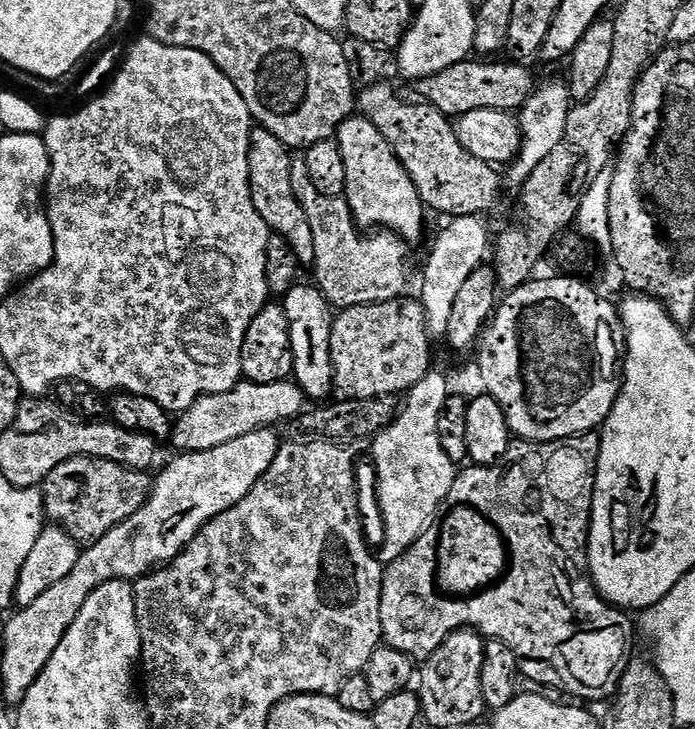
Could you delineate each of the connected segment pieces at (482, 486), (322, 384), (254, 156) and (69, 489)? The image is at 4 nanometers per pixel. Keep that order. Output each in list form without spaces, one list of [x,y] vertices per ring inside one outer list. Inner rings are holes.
[[[583,432],[580,436],[551,440],[549,444],[517,439],[508,445],[504,457],[496,464],[469,466],[465,472],[463,469],[457,475],[450,494],[440,505],[440,510],[428,529],[393,564],[387,565],[380,599],[383,643],[413,658],[427,658],[431,652],[438,650],[440,643],[450,633],[475,630],[488,640],[505,644],[512,651],[513,657],[519,661],[518,672],[521,677],[525,676],[536,684],[553,684],[564,692],[576,692],[579,688],[585,688],[588,692],[602,691],[604,683],[612,675],[617,675],[618,669],[629,655],[628,643],[632,640],[634,620],[633,617],[632,620],[628,617],[631,615],[625,609],[610,606],[608,601],[597,593],[588,570],[588,526],[592,523],[592,491],[596,489],[596,463],[599,453],[600,437],[596,432]]]
[[[297,283],[282,296],[282,307],[288,319],[290,346],[292,347],[292,376],[294,382],[304,391],[305,397],[312,402],[320,399],[334,388],[332,378],[332,337],[333,309],[320,289],[311,283]],[[309,284],[309,285],[308,285]]]
[[[261,127],[253,131],[248,151],[248,189],[252,195],[252,205],[275,235],[284,237],[289,245],[296,244],[295,248],[300,251],[313,251],[314,236],[310,230],[310,222],[304,222],[306,213],[300,205],[297,191],[292,190],[292,164],[288,161],[288,156],[289,149],[278,138],[274,138],[274,134]]]
[[[75,456],[59,464],[44,479],[44,510],[47,519],[69,532],[73,540],[91,542],[137,512],[148,501],[153,483],[148,472],[93,456]]]

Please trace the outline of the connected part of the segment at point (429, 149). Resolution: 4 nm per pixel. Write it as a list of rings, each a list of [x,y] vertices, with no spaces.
[[[385,82],[383,84],[369,84],[359,93],[358,96],[358,108],[361,113],[367,119],[372,121],[372,125],[376,127],[377,130],[382,134],[382,138],[386,138],[386,142],[394,150],[394,154],[398,159],[400,159],[400,165],[406,170],[406,174],[410,174],[410,178],[414,182],[414,186],[418,190],[418,194],[422,198],[425,209],[431,210],[432,208],[436,212],[441,212],[444,218],[455,218],[457,216],[479,216],[483,217],[484,212],[488,212],[496,203],[500,200],[500,180],[502,184],[502,176],[500,176],[495,167],[486,162],[482,162],[482,158],[474,158],[474,154],[470,154],[470,150],[466,150],[466,146],[462,146],[460,139],[456,137],[456,129],[454,127],[453,121],[449,117],[444,116],[439,112],[439,110],[427,102],[421,102],[419,99],[411,100],[408,96],[400,96],[400,92],[396,89],[397,85],[392,82]]]

